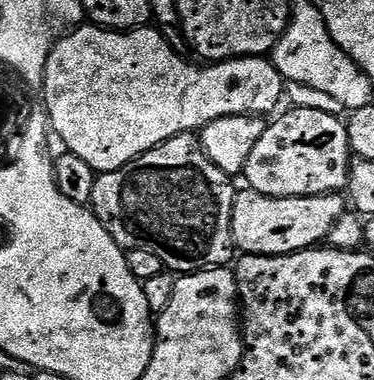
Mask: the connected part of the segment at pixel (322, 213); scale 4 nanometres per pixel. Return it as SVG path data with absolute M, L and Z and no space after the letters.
M243 189L233 201L233 241L245 255L292 255L298 251L309 251L330 236L331 230L348 211L348 196L337 191L278 199Z

